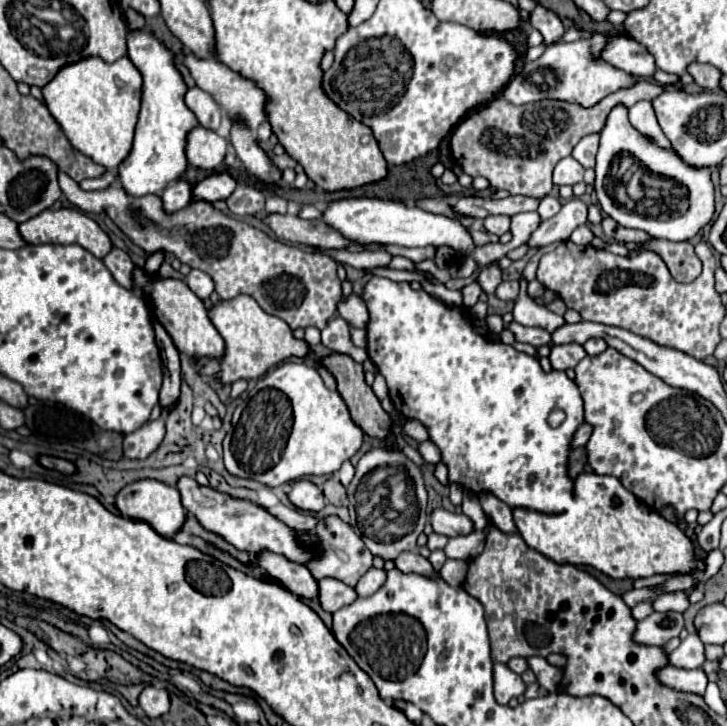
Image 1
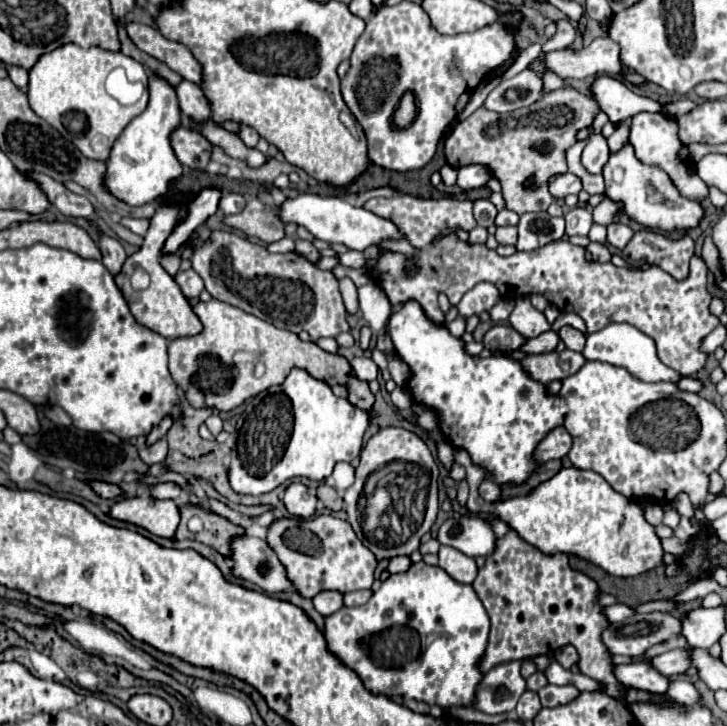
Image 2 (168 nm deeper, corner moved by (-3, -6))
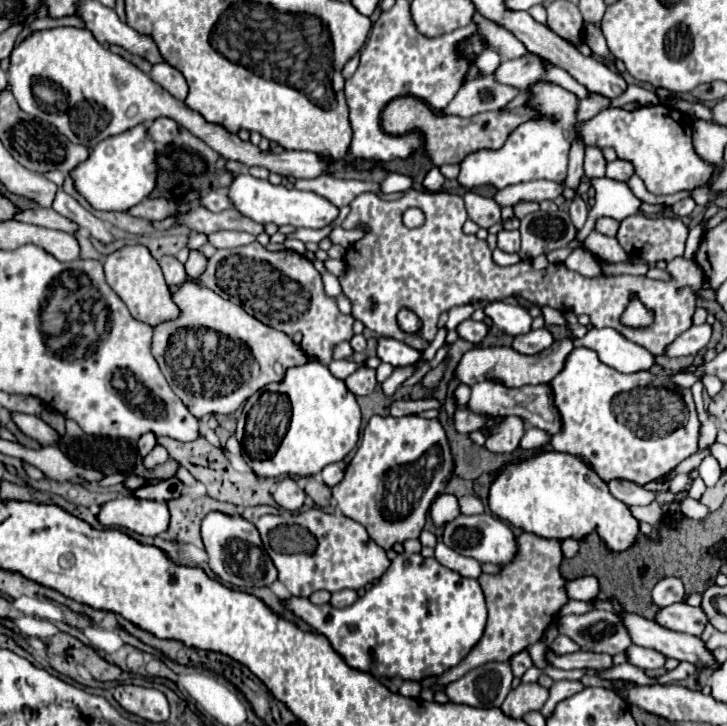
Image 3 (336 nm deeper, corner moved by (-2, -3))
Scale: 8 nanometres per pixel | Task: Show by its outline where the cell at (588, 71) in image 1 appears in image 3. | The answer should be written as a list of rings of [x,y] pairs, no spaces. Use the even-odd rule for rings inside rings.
[[[480,76],[476,80],[466,80],[460,86],[460,92],[456,92],[452,102],[448,104],[448,108],[444,108],[444,112],[466,118],[488,110],[500,110],[516,94],[516,88],[498,84],[492,76]]]

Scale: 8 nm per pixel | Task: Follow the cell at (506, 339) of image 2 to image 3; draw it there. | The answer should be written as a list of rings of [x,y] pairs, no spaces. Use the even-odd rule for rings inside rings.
[[[468,318],[468,320],[464,320],[464,322],[460,322],[456,326],[456,332],[458,332],[458,336],[462,340],[468,340],[472,344],[478,344],[478,342],[482,342],[486,338],[488,326],[484,322],[476,322],[476,320],[470,320]]]

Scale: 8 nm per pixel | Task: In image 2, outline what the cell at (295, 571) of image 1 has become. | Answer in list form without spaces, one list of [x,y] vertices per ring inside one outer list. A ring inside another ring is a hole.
[[[247,535],[235,539],[231,559],[235,563],[233,573],[237,577],[251,581],[267,593],[293,589],[293,583],[289,583],[285,575],[283,563],[277,559],[275,551],[267,545],[265,539]]]

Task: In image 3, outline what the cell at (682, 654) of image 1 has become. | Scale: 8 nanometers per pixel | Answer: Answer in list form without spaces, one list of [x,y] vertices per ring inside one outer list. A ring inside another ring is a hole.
[[[630,644],[626,648],[626,660],[640,668],[640,670],[650,670],[650,668],[664,668],[664,662],[666,662],[666,656],[656,652],[656,650],[650,650],[650,648],[640,648],[636,644]]]

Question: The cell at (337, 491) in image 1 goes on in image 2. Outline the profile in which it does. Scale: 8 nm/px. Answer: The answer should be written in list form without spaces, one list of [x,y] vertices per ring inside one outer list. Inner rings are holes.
[[[327,483],[317,489],[317,497],[319,497],[319,501],[323,501],[325,507],[331,509],[331,511],[341,511],[341,507],[343,507],[343,497],[335,491],[335,487],[331,487],[331,485],[327,485]]]

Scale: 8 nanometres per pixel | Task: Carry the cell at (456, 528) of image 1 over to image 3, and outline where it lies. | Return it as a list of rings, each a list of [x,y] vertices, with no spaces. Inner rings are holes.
[[[492,514],[458,516],[456,520],[452,520],[450,524],[444,526],[444,544],[462,556],[478,560],[480,564],[488,562],[488,564],[496,564],[496,566],[510,564],[518,552],[516,536],[514,536],[510,524],[492,516]]]

